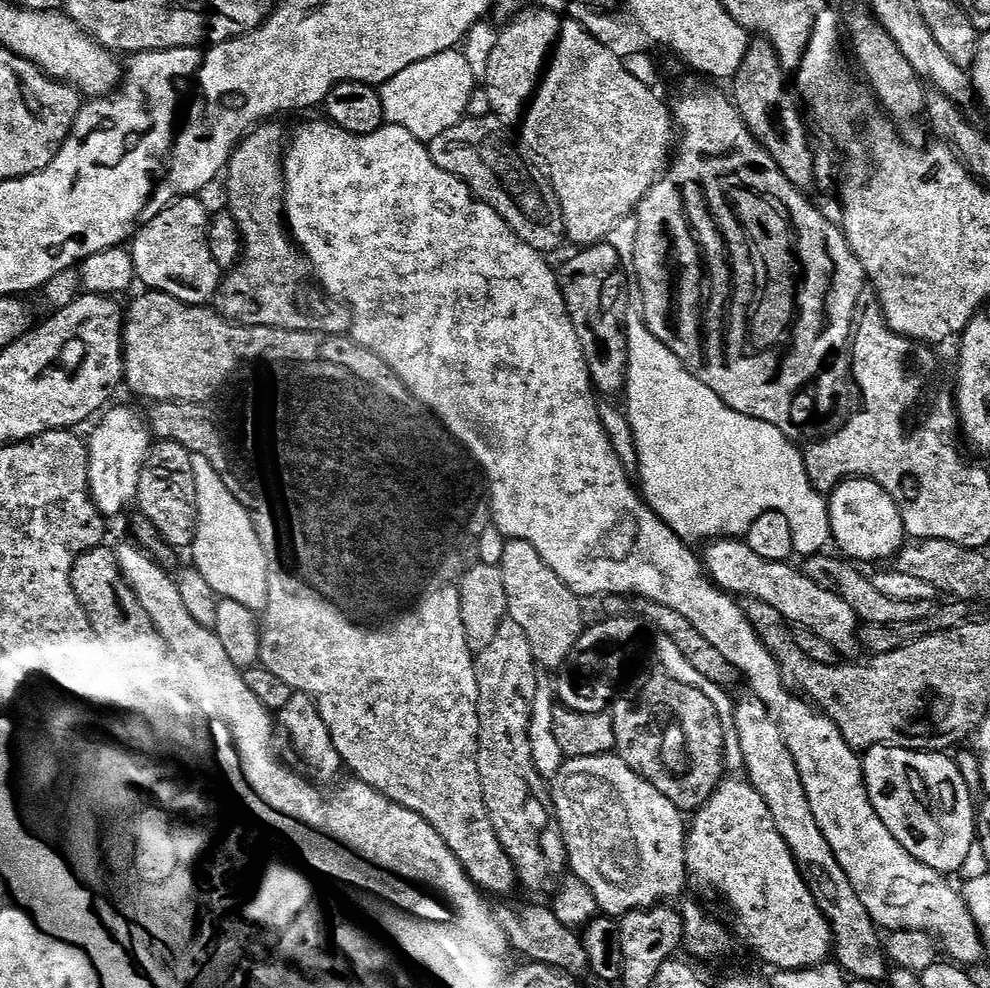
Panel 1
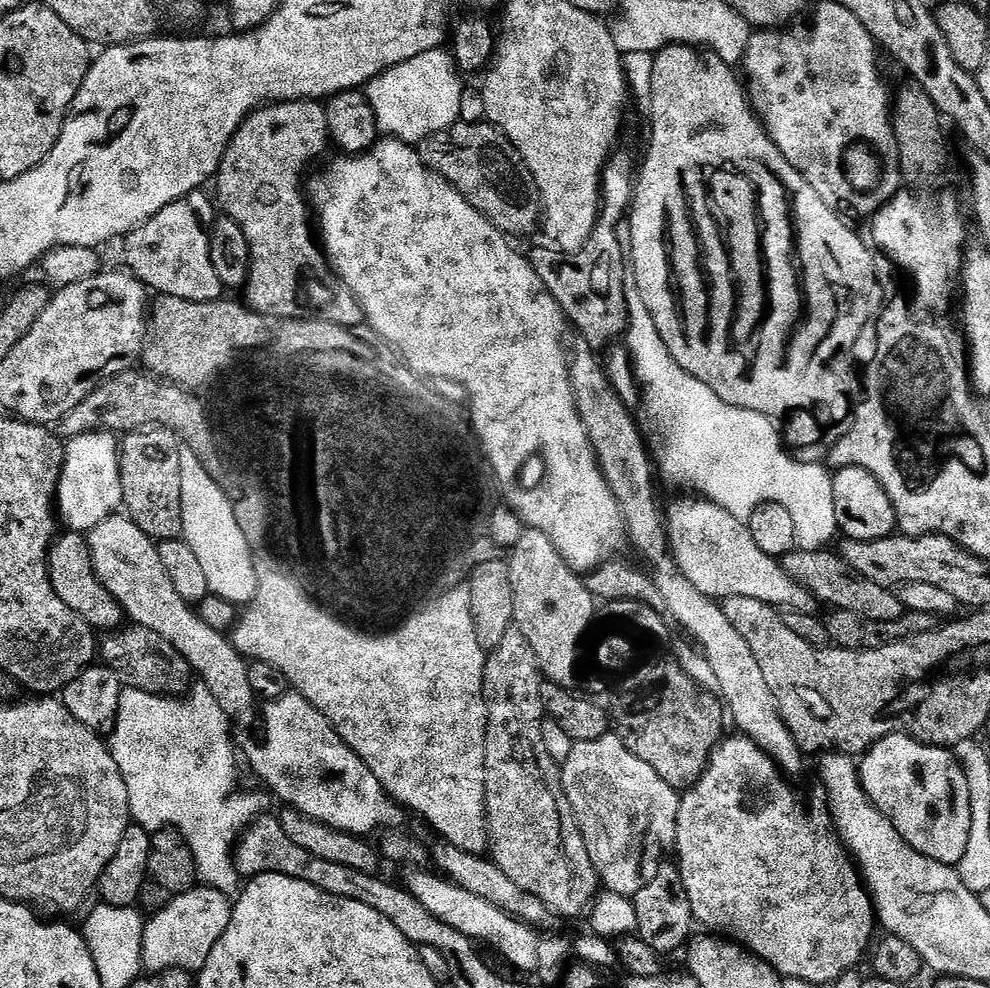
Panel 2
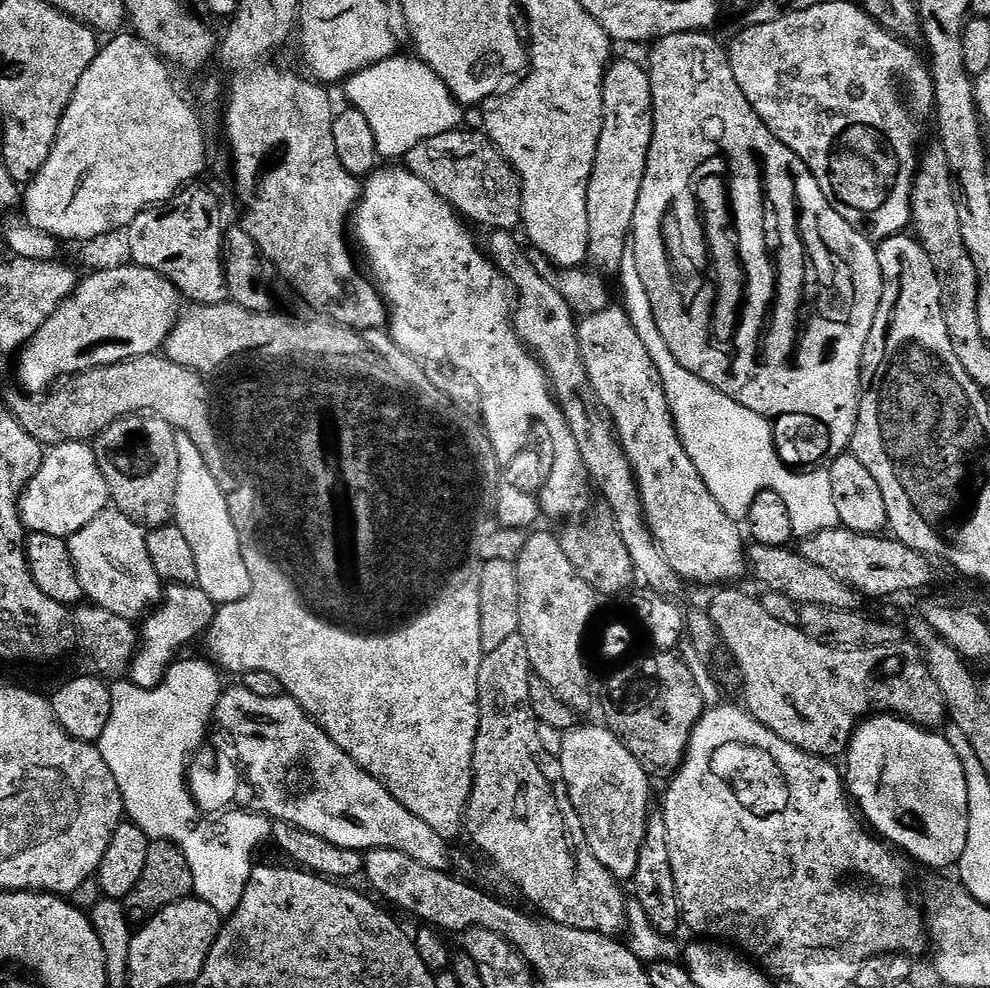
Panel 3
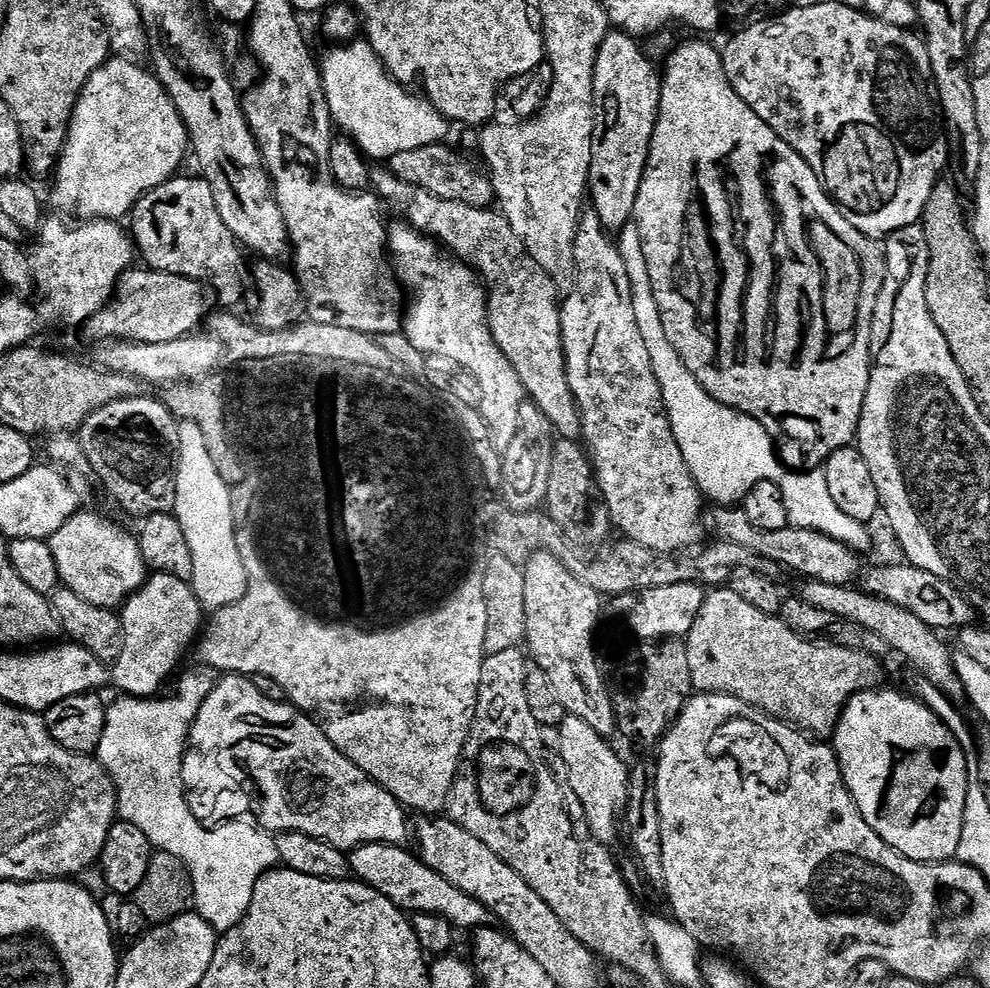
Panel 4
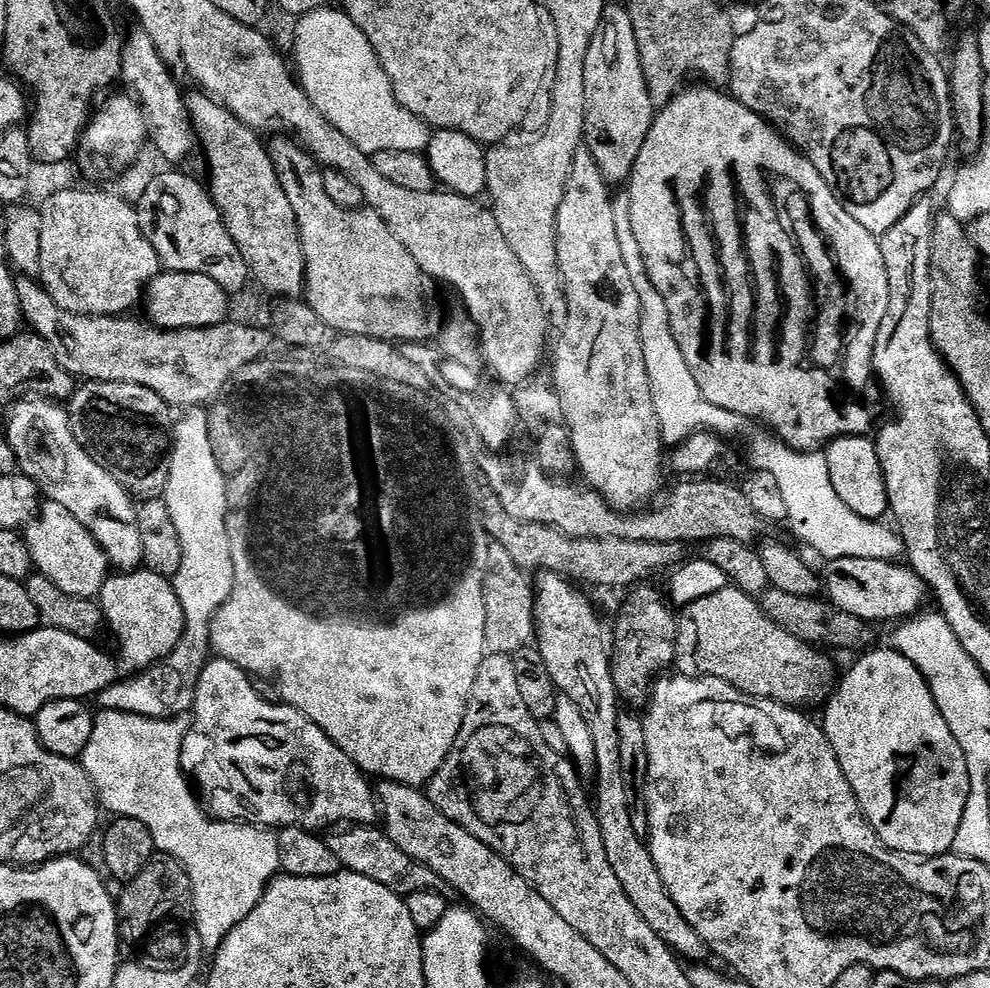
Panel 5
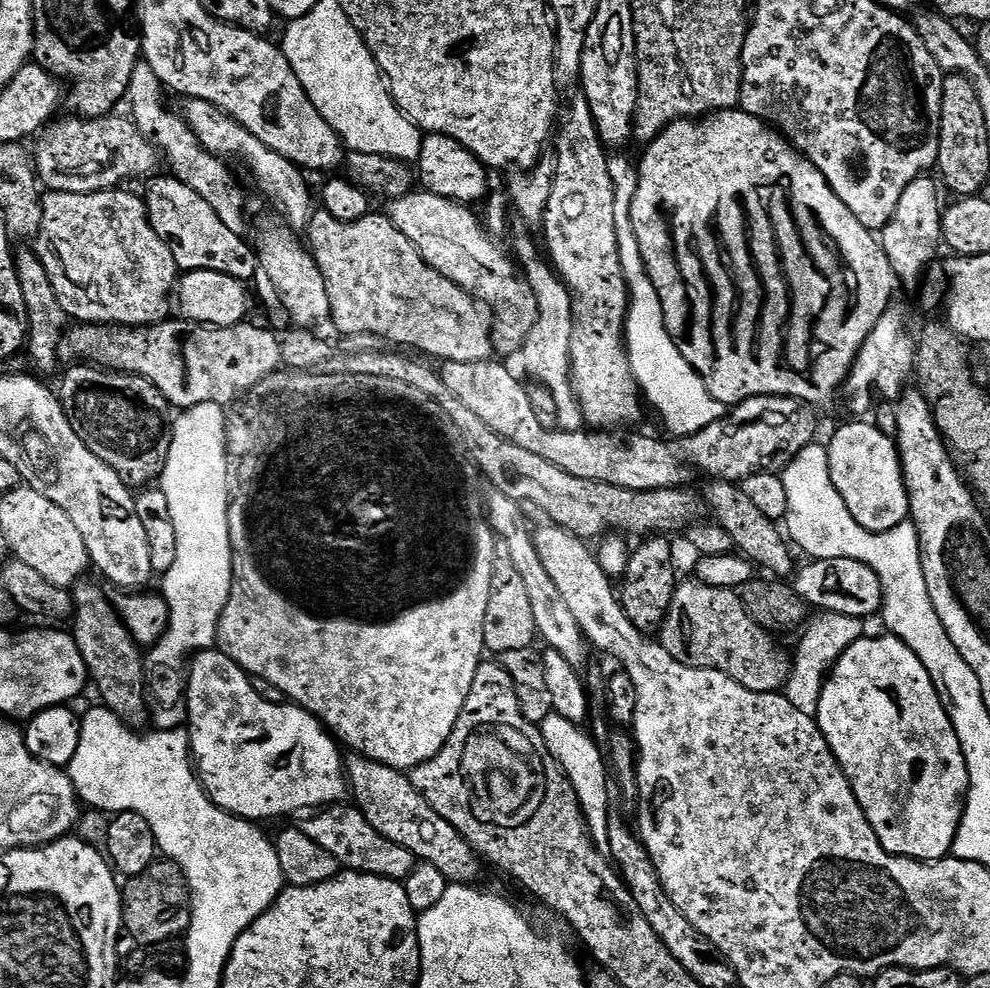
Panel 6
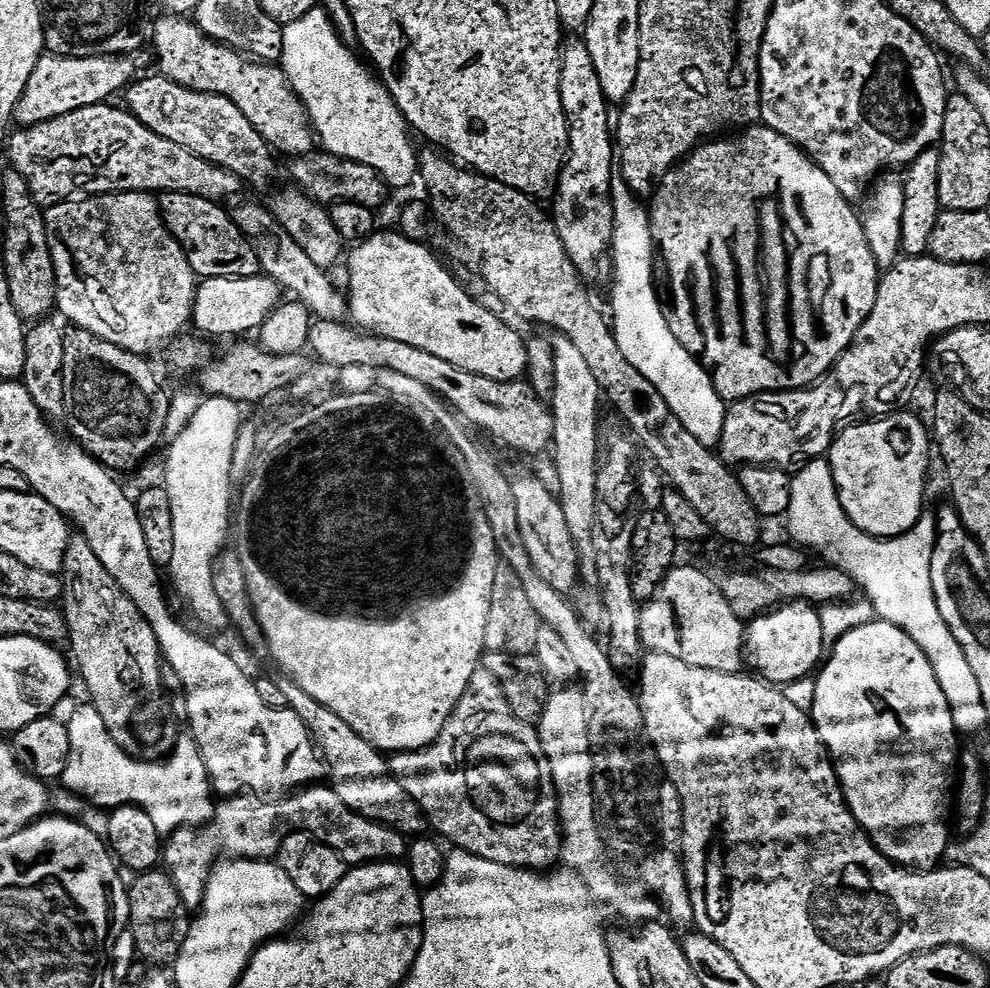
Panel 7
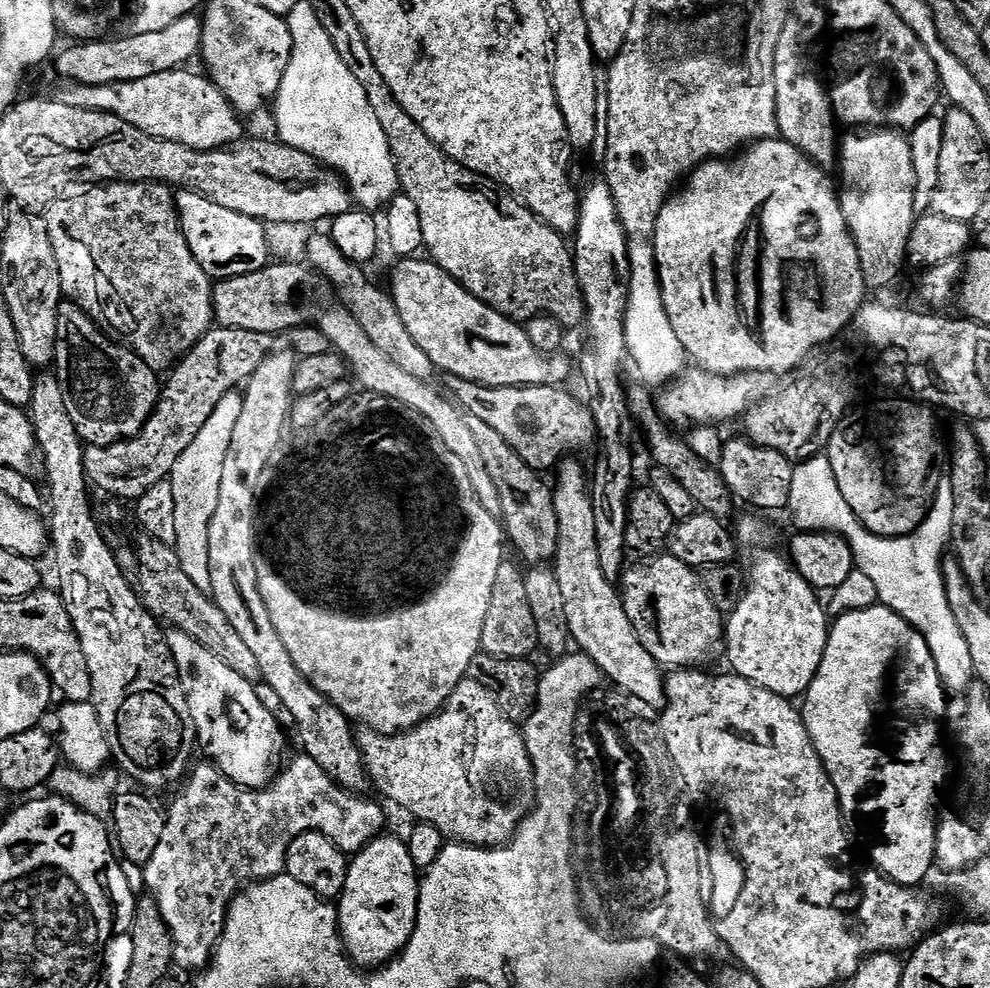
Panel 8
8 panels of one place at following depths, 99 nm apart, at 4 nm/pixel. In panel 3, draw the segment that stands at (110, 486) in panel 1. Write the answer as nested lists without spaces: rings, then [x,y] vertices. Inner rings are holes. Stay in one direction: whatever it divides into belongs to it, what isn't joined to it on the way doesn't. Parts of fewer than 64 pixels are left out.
[[[87,441],[53,445],[43,464],[20,497],[18,505],[25,529],[68,539],[105,511],[111,503],[109,486],[98,466],[95,447]]]

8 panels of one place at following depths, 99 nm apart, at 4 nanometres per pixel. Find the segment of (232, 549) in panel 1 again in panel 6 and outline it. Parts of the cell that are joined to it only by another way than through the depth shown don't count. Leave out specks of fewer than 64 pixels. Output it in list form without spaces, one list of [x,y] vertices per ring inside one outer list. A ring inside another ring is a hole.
[[[202,402],[193,408],[183,409],[175,417],[172,425],[170,454],[166,458],[164,472],[158,481],[160,491],[166,494],[166,502],[170,502],[170,518],[174,522],[174,534],[178,534],[178,555],[174,558],[174,566],[170,566],[170,570],[162,576],[164,580],[162,595],[169,608],[168,631],[157,644],[147,649],[144,657],[144,691],[150,720],[161,732],[184,728],[187,725],[188,668],[186,665],[196,653],[217,647],[216,631],[220,625],[222,612],[226,610],[226,602],[232,596],[232,549],[234,547],[232,530],[234,534],[234,524],[233,521],[232,524],[228,521],[228,500],[230,504],[229,423],[225,409],[214,402]]]

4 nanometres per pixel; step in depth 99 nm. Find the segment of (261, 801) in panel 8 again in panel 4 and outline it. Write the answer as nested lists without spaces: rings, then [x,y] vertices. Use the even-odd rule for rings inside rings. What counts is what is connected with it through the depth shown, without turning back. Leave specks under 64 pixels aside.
[[[370,843],[347,853],[348,866],[360,881],[385,894],[395,905],[407,913],[424,912],[440,914],[458,930],[475,930],[489,927],[493,916],[477,899],[462,894],[451,886],[440,874],[436,874],[422,863],[419,857],[401,845]]]

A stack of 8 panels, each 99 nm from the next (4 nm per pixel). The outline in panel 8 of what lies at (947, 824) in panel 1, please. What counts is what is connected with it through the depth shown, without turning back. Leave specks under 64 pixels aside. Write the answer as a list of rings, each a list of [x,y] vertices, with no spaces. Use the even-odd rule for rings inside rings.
[[[877,602],[872,608],[854,608],[852,611],[835,617],[831,621],[826,650],[822,658],[822,666],[818,666],[818,674],[814,682],[802,697],[802,715],[804,725],[812,739],[812,745],[820,760],[824,763],[824,769],[828,771],[828,777],[834,782],[836,793],[840,799],[840,811],[845,817],[854,819],[860,823],[862,831],[868,835],[868,856],[883,876],[900,884],[903,888],[916,888],[920,883],[929,879],[930,873],[936,864],[936,826],[938,823],[938,808],[936,812],[936,799],[940,796],[940,787],[945,784],[950,776],[950,760],[944,757],[944,748],[940,745],[940,732],[942,736],[942,721],[946,716],[946,689],[940,682],[938,666],[934,666],[934,658],[930,654],[930,646],[926,638],[918,629],[911,628],[905,620],[894,610],[884,607]]]

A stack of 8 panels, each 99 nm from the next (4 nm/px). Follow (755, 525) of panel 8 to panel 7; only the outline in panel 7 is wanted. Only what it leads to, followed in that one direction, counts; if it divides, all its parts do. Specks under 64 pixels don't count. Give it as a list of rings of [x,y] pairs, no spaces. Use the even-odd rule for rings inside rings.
[[[794,600],[781,603],[767,614],[753,619],[744,633],[742,652],[746,657],[747,667],[749,664],[753,668],[749,669],[759,679],[773,686],[783,686],[807,680],[817,671],[825,642],[819,611],[805,601]]]

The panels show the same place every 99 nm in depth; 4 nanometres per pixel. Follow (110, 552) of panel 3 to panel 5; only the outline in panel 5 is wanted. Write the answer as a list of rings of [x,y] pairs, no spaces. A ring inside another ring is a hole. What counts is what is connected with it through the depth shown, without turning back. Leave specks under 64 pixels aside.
[[[45,503],[39,509],[39,515],[26,529],[26,543],[35,571],[50,578],[58,590],[66,590],[66,594],[87,600],[99,597],[103,584],[110,575],[108,556],[90,534],[90,530],[86,530],[86,526],[82,526],[82,522],[78,522],[70,510],[61,504]]]

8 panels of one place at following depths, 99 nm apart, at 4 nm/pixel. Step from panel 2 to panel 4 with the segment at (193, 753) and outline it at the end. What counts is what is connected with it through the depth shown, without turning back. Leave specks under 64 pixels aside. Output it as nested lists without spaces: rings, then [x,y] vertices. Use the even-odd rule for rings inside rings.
[[[195,666],[176,684],[176,693],[173,696],[161,695],[159,698],[136,699],[133,696],[125,695],[120,700],[116,700],[113,704],[107,705],[108,713],[106,714],[106,726],[102,730],[102,738],[98,749],[98,759],[102,767],[110,774],[110,778],[116,787],[116,806],[118,816],[125,824],[133,824],[138,826],[138,830],[142,830],[142,834],[146,834],[146,838],[150,838],[153,849],[166,850],[170,854],[174,854],[174,858],[178,858],[186,866],[186,870],[192,879],[192,895],[194,897],[195,911],[200,913],[202,918],[206,918],[206,922],[210,922],[210,926],[215,928],[217,933],[223,934],[231,930],[234,925],[243,918],[246,910],[250,906],[250,898],[254,898],[254,886],[258,886],[258,882],[265,876],[267,872],[272,871],[278,864],[278,846],[276,845],[276,836],[260,827],[255,822],[249,822],[247,819],[232,819],[227,822],[217,823],[215,826],[209,826],[207,823],[194,818],[194,814],[190,812],[187,805],[187,798],[184,796],[183,783],[180,780],[180,764],[184,757],[185,747],[188,742],[189,732],[191,730],[194,718],[198,714],[198,710],[202,706],[202,702],[210,694],[210,690],[214,690],[218,679],[216,669],[207,666]]]

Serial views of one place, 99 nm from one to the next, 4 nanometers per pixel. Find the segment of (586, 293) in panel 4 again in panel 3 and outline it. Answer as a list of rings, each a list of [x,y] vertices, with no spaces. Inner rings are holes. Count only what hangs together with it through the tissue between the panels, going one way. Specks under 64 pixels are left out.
[[[609,306],[587,313],[579,321],[576,333],[582,360],[590,378],[592,395],[612,421],[616,437],[624,447],[624,453],[628,455],[628,461],[636,475],[636,484],[640,488],[648,529],[652,531],[652,537],[656,539],[662,554],[666,554],[666,562],[670,562],[672,569],[685,581],[693,580],[696,584],[728,586],[736,582],[732,580],[742,579],[746,576],[745,533],[741,525],[732,520],[730,514],[722,510],[722,506],[718,506],[714,494],[710,494],[706,482],[698,474],[698,466],[690,462],[690,454],[686,454],[686,446],[682,446],[680,441],[676,420],[672,416],[662,378],[658,374],[658,366],[654,366],[654,358],[650,358],[650,350],[646,350],[645,343],[638,336],[638,330],[634,330],[628,313],[620,306]]]

